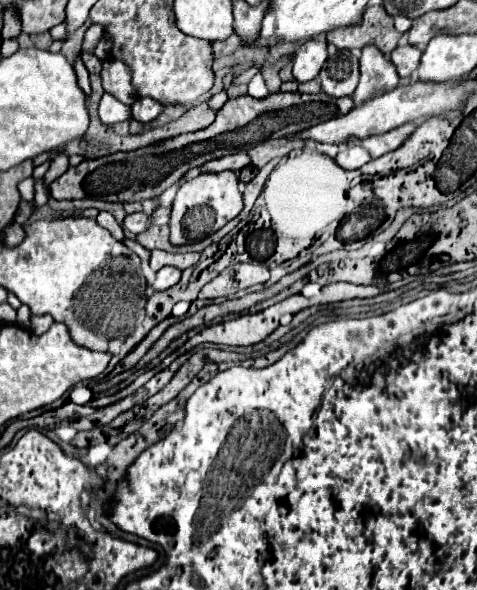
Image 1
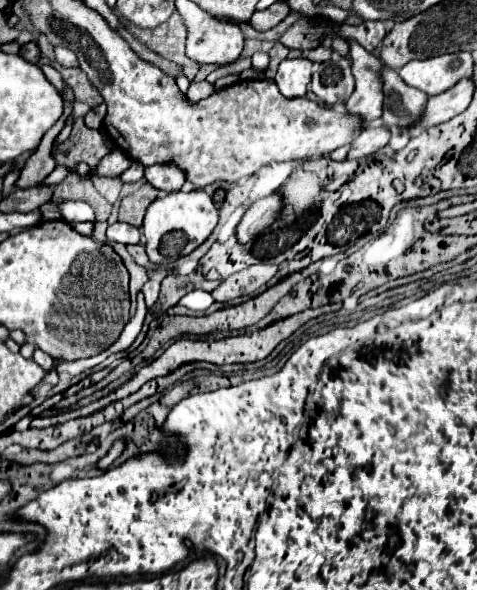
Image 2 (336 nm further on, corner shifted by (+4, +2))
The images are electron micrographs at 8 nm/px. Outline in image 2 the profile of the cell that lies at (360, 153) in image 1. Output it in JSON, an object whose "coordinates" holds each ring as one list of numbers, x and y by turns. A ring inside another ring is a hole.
{"coordinates":[[374,124,368,126,366,130,362,130,362,134,352,142,350,152,348,152,348,160,360,160,366,156,372,156,374,152,378,152,380,148,384,148,390,140,390,130,386,126]]}

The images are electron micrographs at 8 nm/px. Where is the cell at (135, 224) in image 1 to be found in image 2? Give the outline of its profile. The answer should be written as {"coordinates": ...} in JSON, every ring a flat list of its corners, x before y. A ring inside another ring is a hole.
{"coordinates":[[116,222,116,224,108,226,106,238,112,242,122,242,122,244,138,244,140,242,140,230,132,224]]}

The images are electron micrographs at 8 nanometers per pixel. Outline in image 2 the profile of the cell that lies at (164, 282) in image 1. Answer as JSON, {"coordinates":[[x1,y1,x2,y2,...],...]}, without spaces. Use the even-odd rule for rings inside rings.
{"coordinates":[[148,280,148,282,144,284,142,294,144,294,144,298,146,298,146,306,148,306,148,308,152,308,154,302,158,300,158,292,160,292,160,282,156,282,156,280]]}

